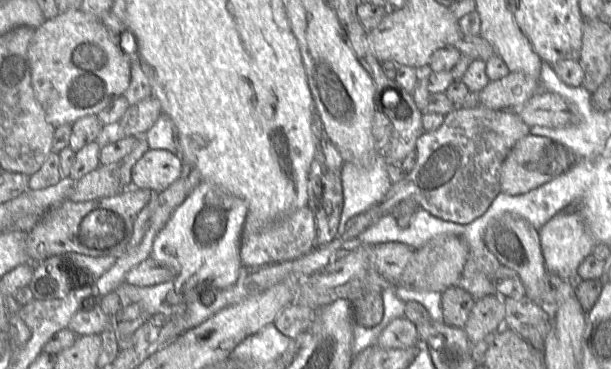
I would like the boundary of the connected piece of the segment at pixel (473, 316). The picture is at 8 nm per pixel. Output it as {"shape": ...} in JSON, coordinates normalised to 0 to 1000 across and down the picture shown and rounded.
{"shape":[[[802,797],[782,810],[776,824],[758,889],[773,935],[792,921],[795,911],[810,902],[823,886],[827,859],[823,808],[828,805],[820,805],[817,797]]]}

